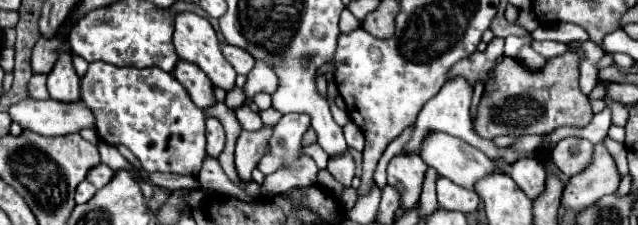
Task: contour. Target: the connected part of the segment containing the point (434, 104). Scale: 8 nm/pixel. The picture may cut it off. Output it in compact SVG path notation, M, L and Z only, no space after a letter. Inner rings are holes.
M455 78L455 80L447 80L445 86L439 90L439 94L435 98L431 98L423 110L419 112L417 116L417 122L415 122L415 130L409 138L409 142L405 144L403 148L403 154L419 154L421 152L421 144L425 140L427 134L431 132L445 132L445 134L451 134L455 138L461 138L465 140L467 144L479 148L483 154L487 154L491 160L497 160L497 158L503 158L507 160L509 164L521 160L521 158L535 158L541 166L547 166L551 160L545 152L515 152L515 150L509 150L509 148L501 148L501 146L495 146L493 140L487 140L487 138L481 138L477 136L477 132L473 130L473 122L471 122L471 116L469 116L469 106L471 106L471 96L473 96L473 88L463 80L463 78Z

